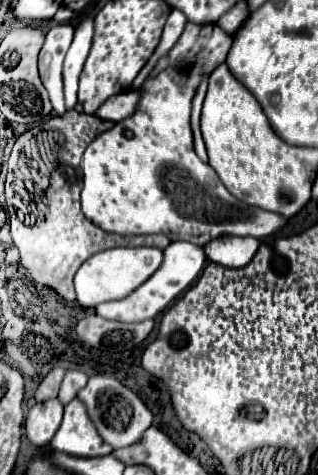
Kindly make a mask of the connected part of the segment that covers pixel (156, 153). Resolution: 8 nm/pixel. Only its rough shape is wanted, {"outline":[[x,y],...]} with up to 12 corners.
{"outline":[[188,21],[134,115],[82,159],[82,213],[206,245],[282,215],[194,153],[192,97],[232,35]]}

